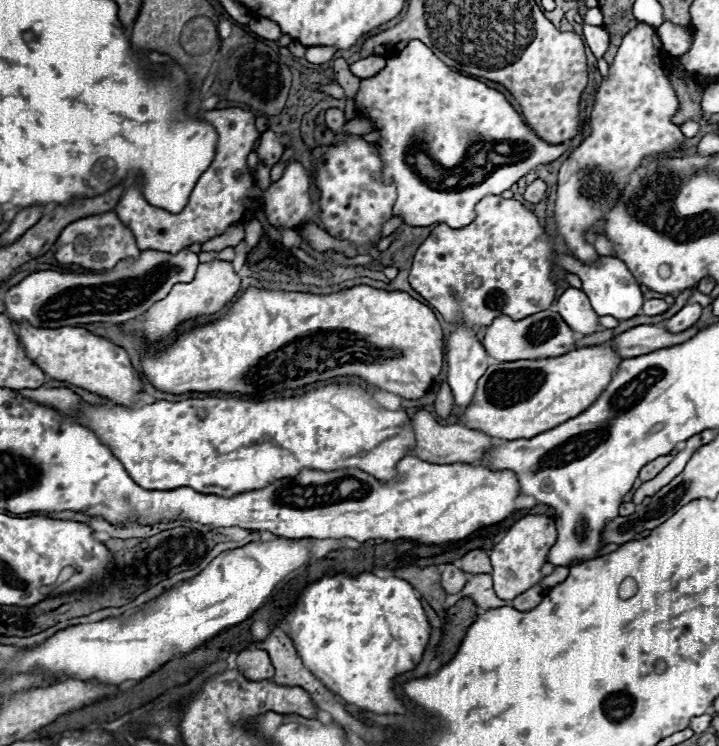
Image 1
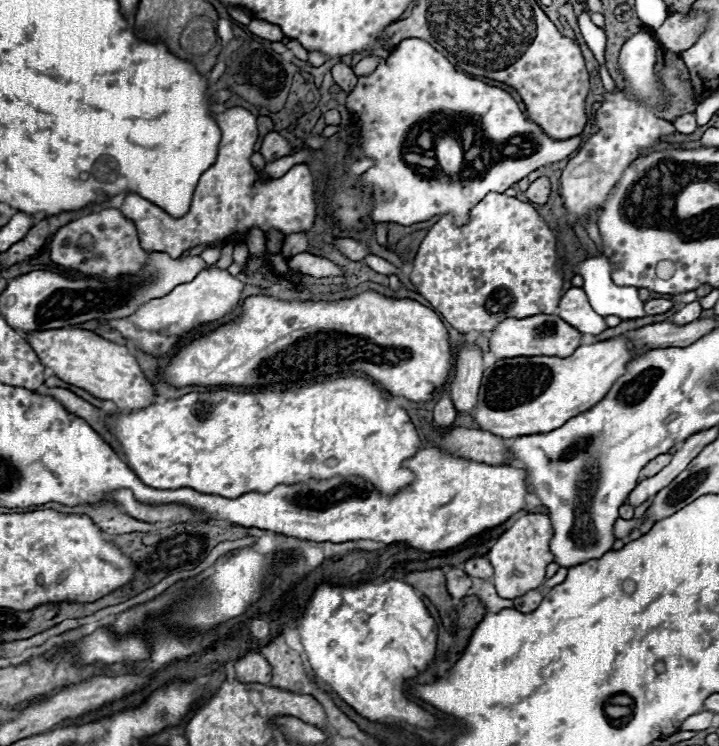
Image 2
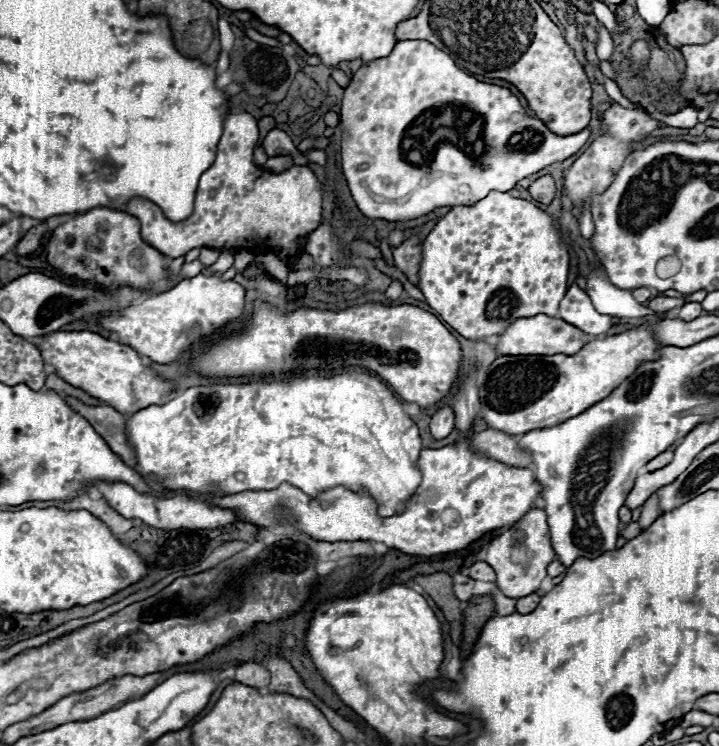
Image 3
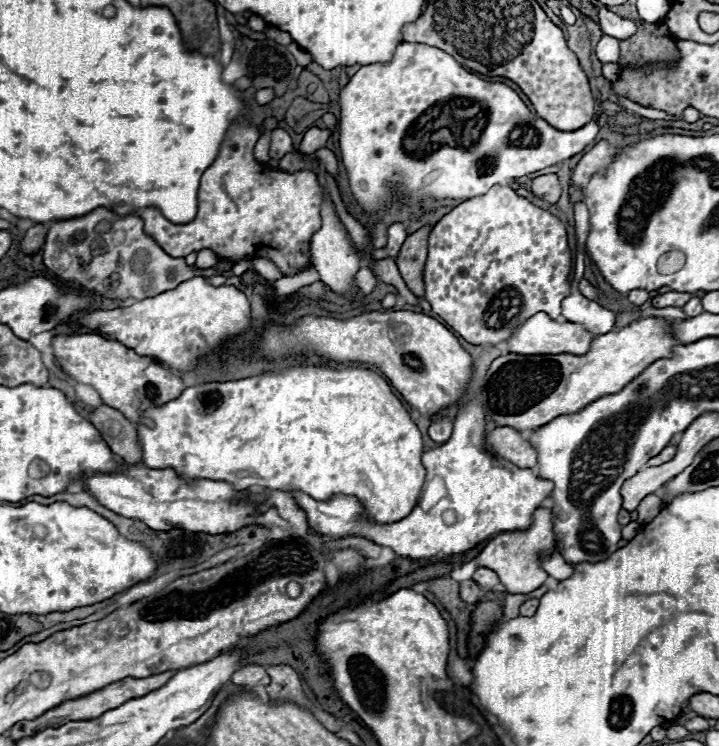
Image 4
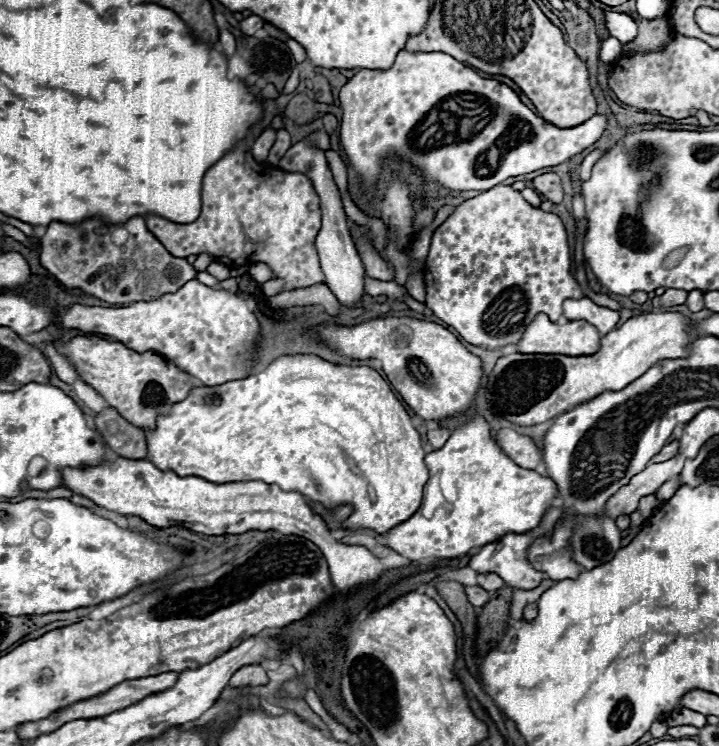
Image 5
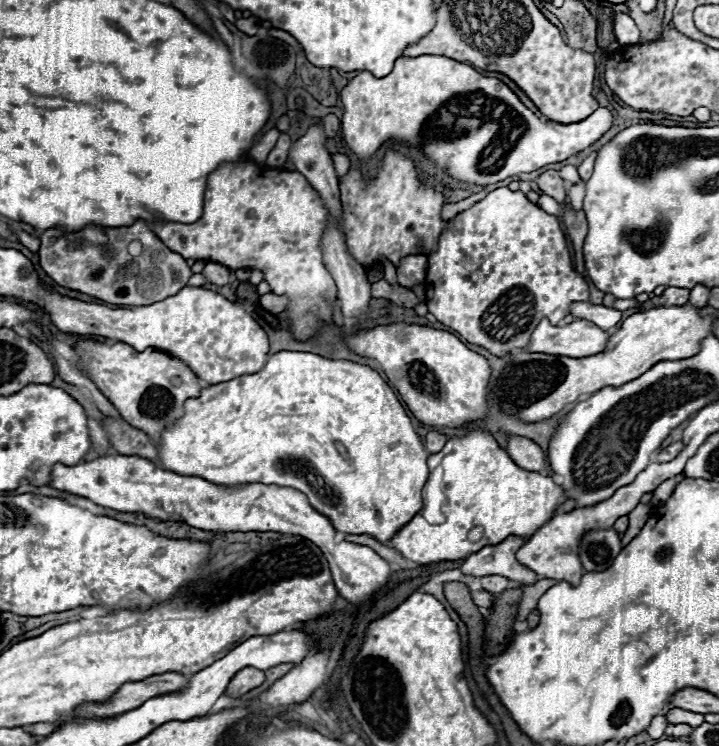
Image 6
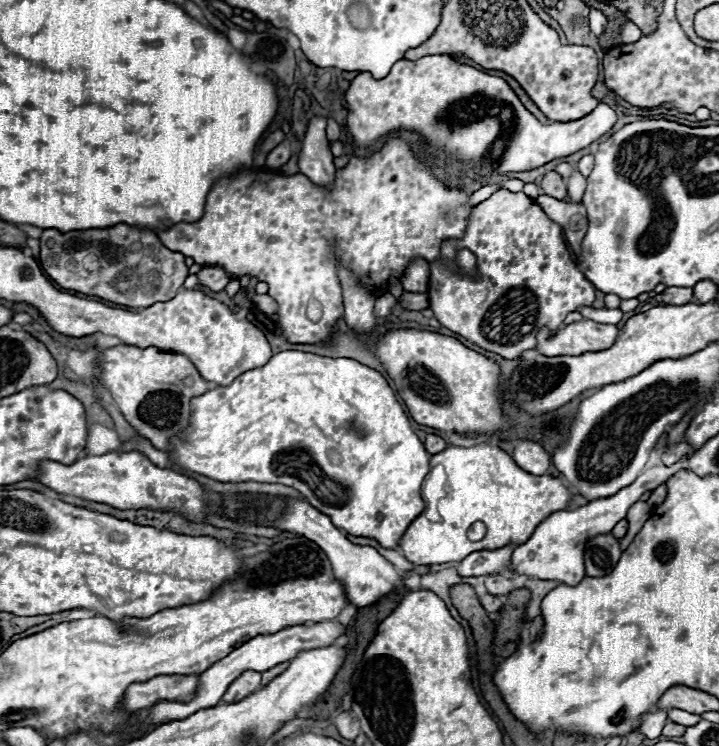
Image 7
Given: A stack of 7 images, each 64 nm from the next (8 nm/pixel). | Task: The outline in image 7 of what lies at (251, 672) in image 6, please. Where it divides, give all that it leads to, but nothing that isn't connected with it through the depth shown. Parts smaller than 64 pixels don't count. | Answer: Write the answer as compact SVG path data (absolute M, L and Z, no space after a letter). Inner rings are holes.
M254 670L242 672L242 674L228 686L228 690L226 690L226 694L222 696L222 700L228 702L228 704L244 700L246 696L250 696L250 694L260 686L260 680L262 680L262 674L260 674L260 672L254 672Z

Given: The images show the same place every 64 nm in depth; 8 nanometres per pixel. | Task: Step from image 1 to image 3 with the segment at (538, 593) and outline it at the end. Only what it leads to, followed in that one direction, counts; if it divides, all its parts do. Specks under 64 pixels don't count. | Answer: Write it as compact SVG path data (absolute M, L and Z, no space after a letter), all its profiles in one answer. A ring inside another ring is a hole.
M530 594L528 598L518 598L516 600L516 610L520 614L530 614L532 610L536 610L538 602L540 602L540 596L538 594Z

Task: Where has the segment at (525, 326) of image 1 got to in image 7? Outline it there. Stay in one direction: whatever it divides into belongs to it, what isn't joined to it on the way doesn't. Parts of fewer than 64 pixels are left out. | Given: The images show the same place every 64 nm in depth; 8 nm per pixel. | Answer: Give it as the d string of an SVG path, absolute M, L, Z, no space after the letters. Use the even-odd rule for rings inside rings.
M580 320L558 330L542 328L536 334L536 350L544 356L580 356L584 352L600 352L612 346L618 326Z

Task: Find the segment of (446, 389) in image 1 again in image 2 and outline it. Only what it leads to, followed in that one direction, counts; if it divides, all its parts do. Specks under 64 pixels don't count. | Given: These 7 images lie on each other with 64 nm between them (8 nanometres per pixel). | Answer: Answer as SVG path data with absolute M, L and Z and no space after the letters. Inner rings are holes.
M444 390L438 404L434 406L434 426L438 430L446 430L446 428L450 428L454 418L456 418L456 408L454 408L454 404L450 400L448 390Z

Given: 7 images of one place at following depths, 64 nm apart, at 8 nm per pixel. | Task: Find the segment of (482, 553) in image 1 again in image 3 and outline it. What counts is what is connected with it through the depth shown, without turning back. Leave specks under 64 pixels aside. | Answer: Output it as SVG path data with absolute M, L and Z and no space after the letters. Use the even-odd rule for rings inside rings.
M476 562L476 564L470 566L470 578L494 582L496 580L496 574L494 574L494 570L486 562Z

